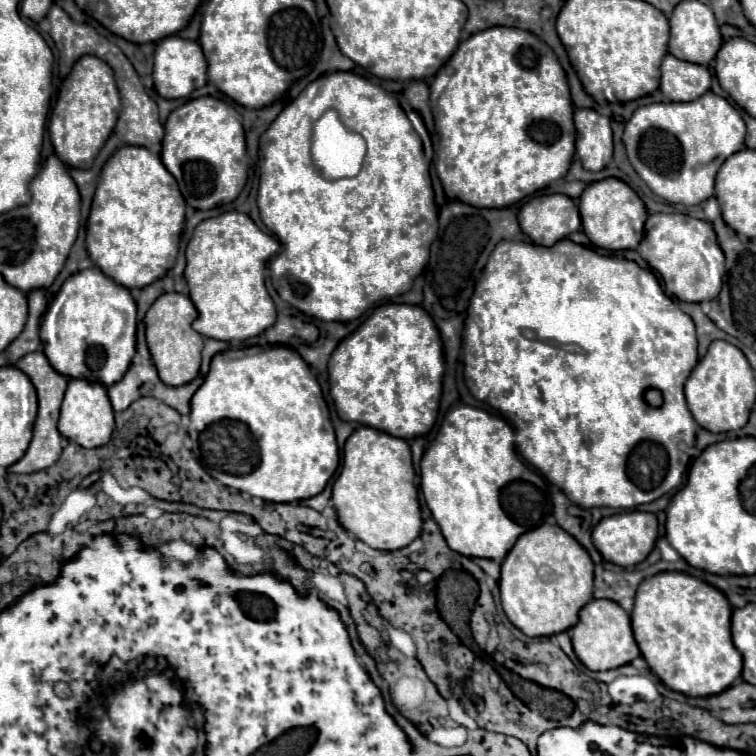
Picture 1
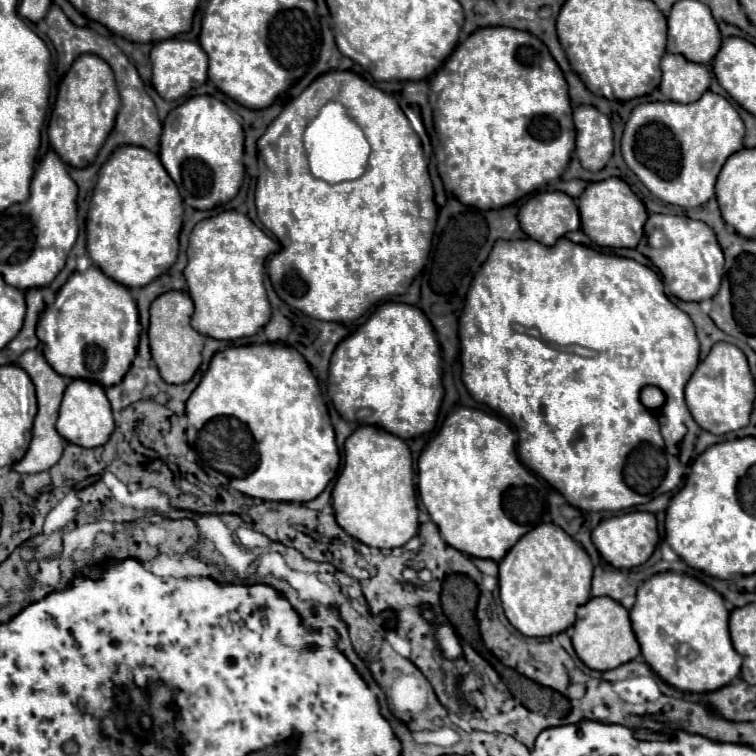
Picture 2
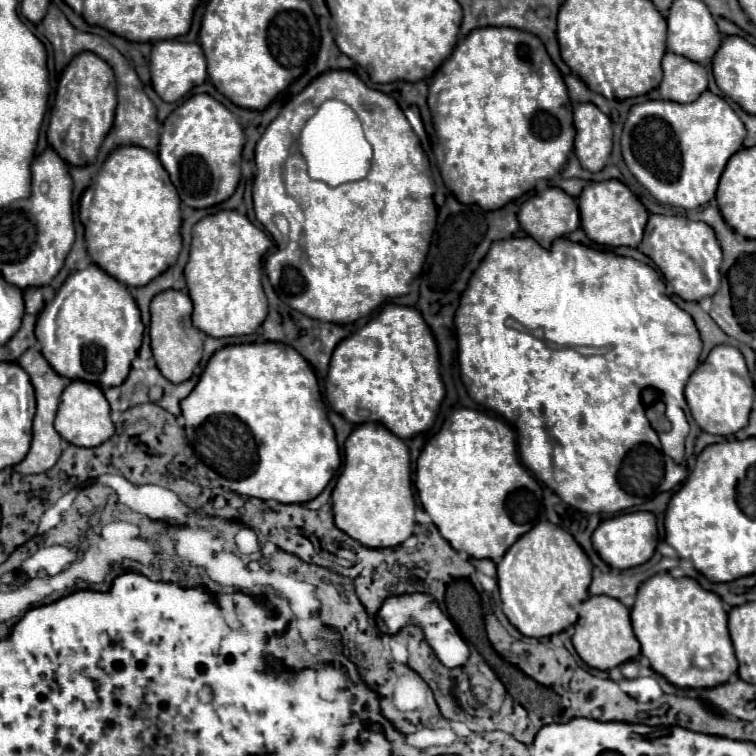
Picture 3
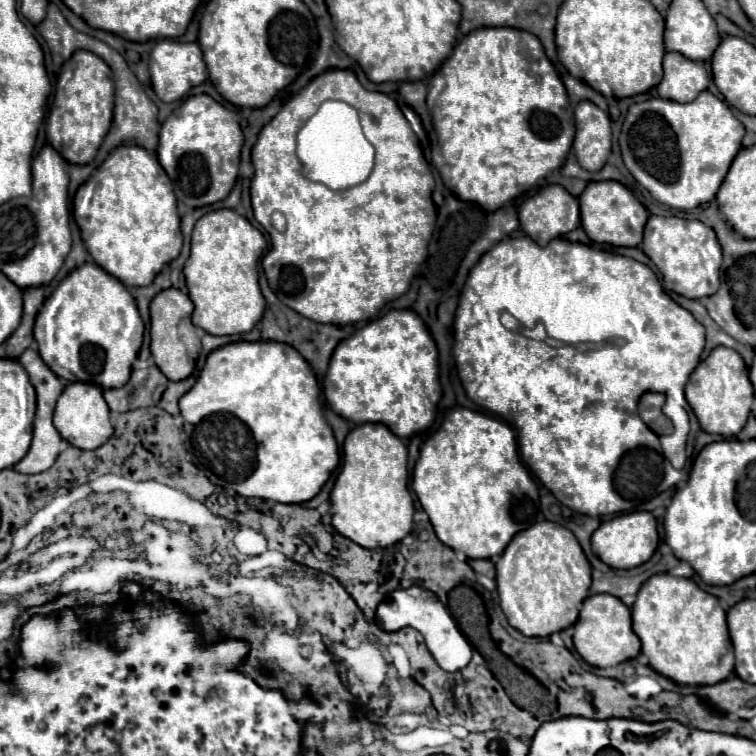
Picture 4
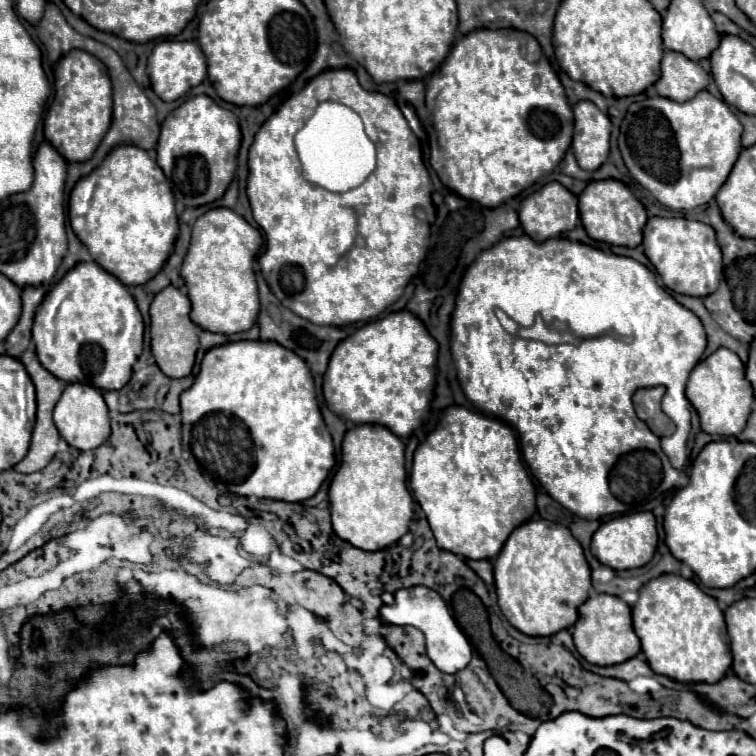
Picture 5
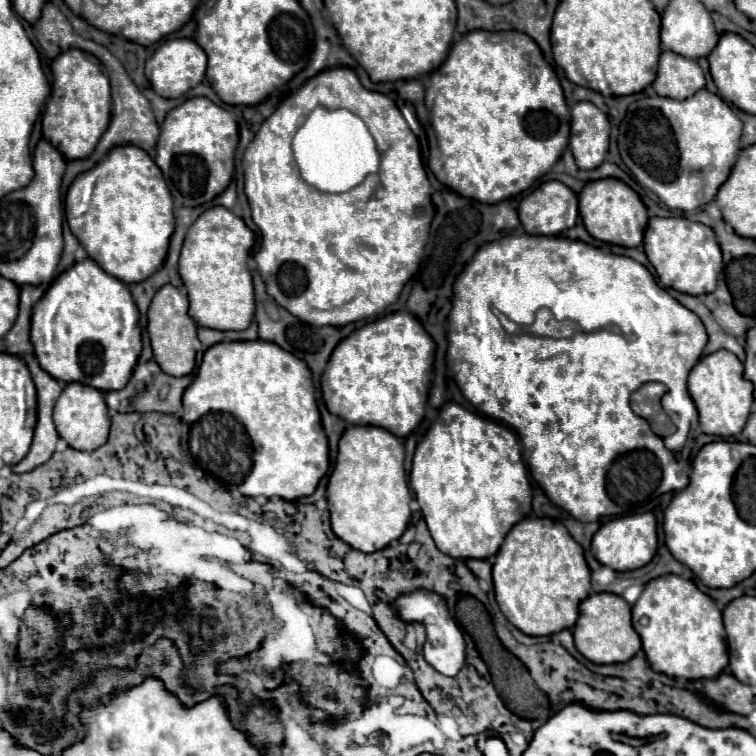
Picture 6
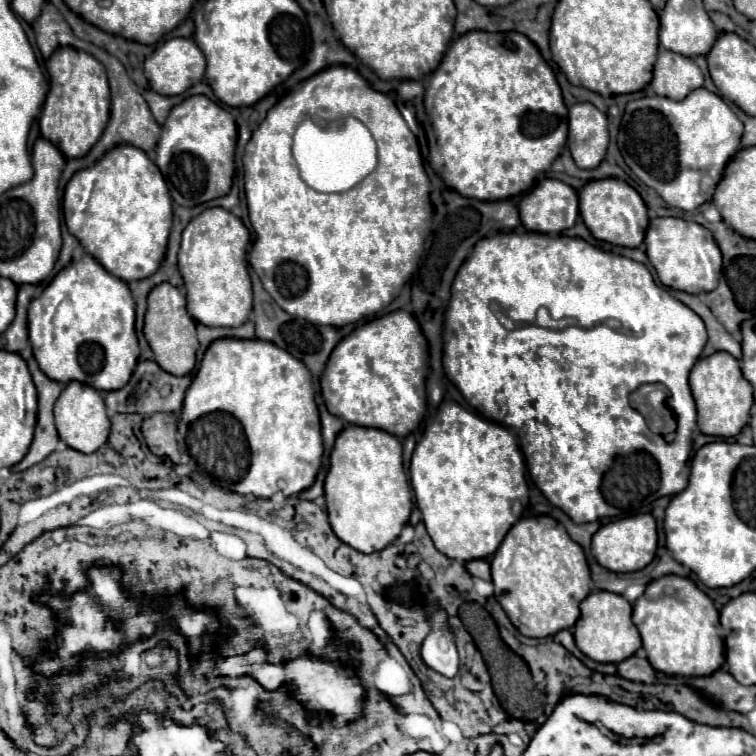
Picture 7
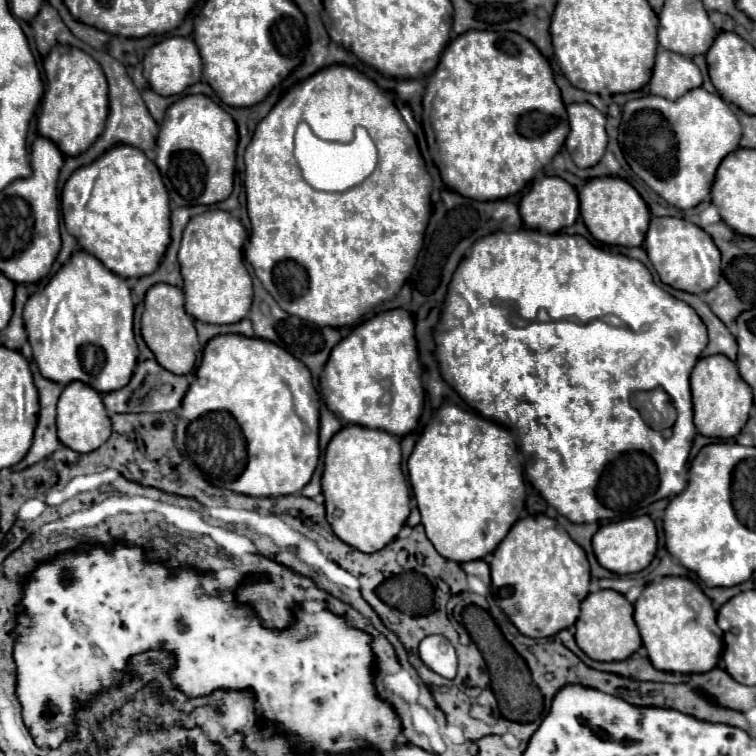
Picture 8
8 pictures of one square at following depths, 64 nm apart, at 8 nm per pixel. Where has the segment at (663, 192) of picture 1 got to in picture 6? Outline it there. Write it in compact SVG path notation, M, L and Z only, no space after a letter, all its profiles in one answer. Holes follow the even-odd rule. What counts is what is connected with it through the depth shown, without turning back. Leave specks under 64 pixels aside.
M704 88L696 92L696 96L690 96L688 100L682 102L668 100L662 96L632 102L620 124L618 148L624 164L630 168L630 172L642 186L652 190L668 208L690 212L708 204L728 178L740 150L740 134L742 134L740 118L720 96Z

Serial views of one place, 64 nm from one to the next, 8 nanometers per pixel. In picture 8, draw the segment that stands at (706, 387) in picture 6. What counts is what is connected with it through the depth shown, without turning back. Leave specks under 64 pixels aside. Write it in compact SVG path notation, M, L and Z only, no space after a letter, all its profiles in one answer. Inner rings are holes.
M724 354L700 358L690 374L690 390L694 400L694 424L700 434L722 440L740 434L752 408L752 388L740 378L736 362Z

